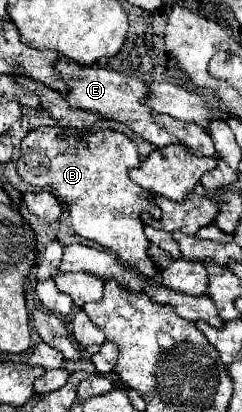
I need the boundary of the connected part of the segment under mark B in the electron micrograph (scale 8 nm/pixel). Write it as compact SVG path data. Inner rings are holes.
M39 127L29 131L29 135L21 141L21 157L17 159L17 175L43 189L53 189L53 193L65 201L71 217L71 225L77 235L87 237L101 247L113 251L119 255L123 263L129 263L131 267L137 267L139 273L147 277L147 271L153 275L157 273L153 261L147 255L149 241L143 233L143 221L141 221L141 211L147 207L147 211L155 205L155 199L149 191L139 187L129 179L129 169L137 167L141 157L133 145L133 141L119 133L119 131L97 131L97 133L81 133L81 131L59 131L59 127Z

